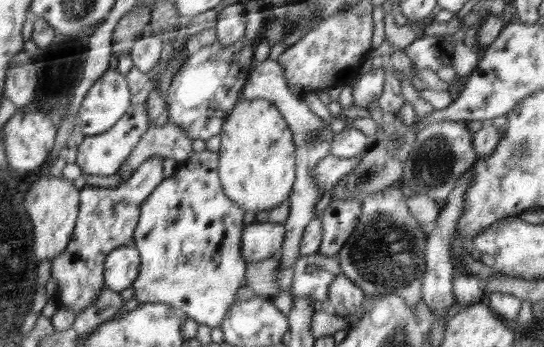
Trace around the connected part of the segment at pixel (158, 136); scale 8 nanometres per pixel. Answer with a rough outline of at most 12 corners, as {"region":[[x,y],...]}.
{"region":[[171,121],[149,126],[118,173],[125,183],[148,157],[185,162],[192,140]]}

